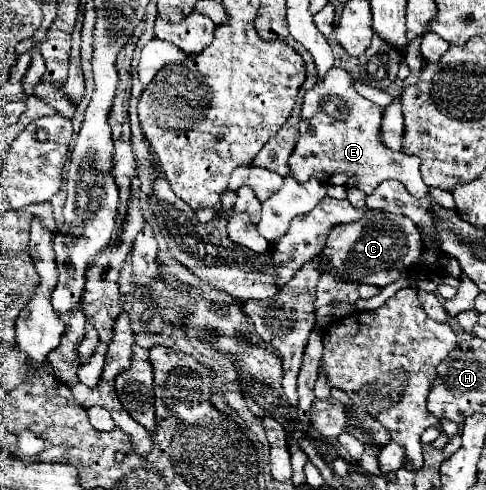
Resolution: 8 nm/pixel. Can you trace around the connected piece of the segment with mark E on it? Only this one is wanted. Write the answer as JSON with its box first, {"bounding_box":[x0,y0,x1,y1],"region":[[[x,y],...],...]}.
{"bounding_box":[289,68,429,198],"region":[[[343,68],[329,70],[317,84],[305,94],[299,122],[299,142],[289,158],[291,174],[299,182],[319,178],[325,184],[339,184],[345,188],[359,188],[371,194],[383,180],[399,180],[407,192],[415,198],[429,194],[421,176],[419,158],[403,152],[395,152],[383,144],[381,136],[383,108],[363,98],[355,90],[355,80]]]}

